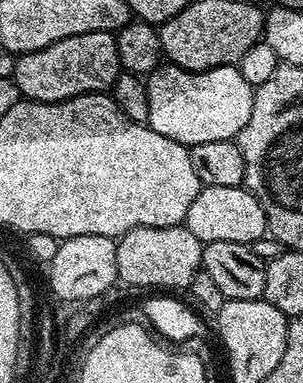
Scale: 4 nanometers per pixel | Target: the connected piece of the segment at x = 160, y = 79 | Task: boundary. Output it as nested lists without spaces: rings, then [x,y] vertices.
[[[172,63],[162,64],[147,77],[147,124],[159,135],[175,139],[183,146],[211,143],[215,139],[234,140],[251,119],[254,86],[243,79],[236,65],[224,65],[202,73],[192,73]]]

